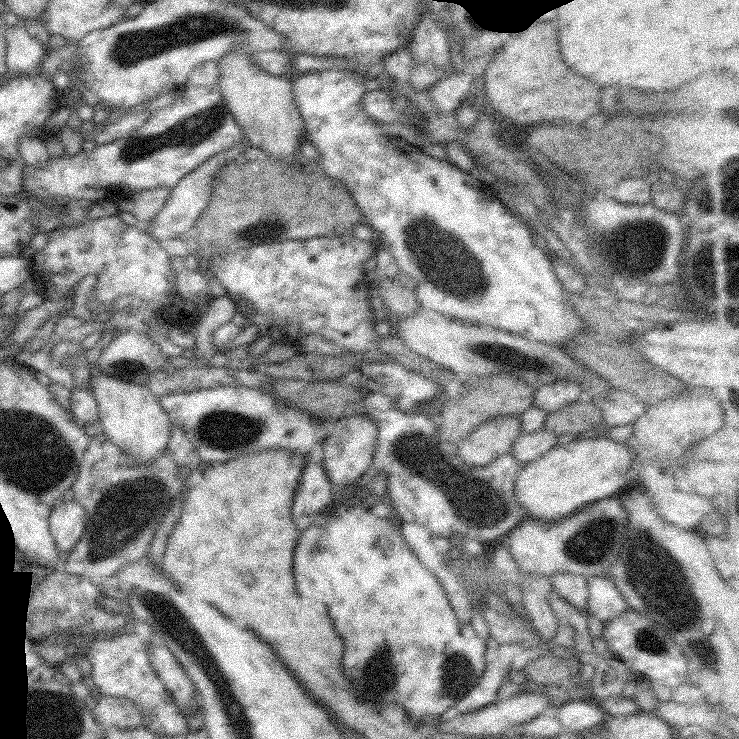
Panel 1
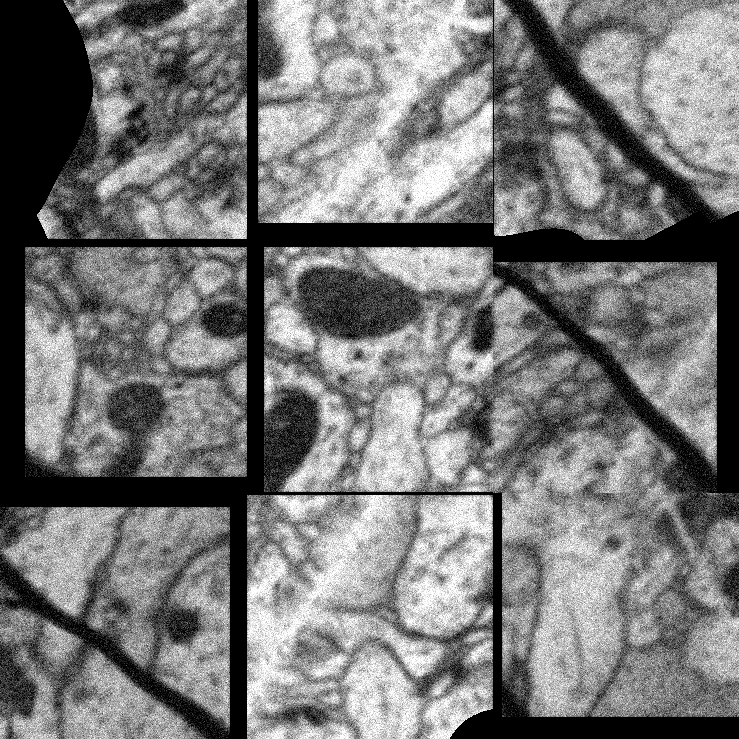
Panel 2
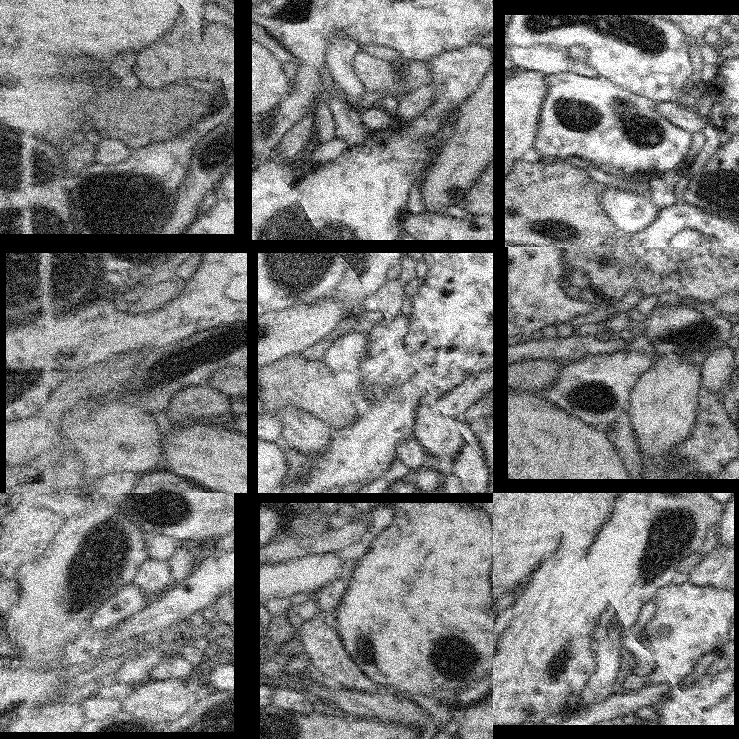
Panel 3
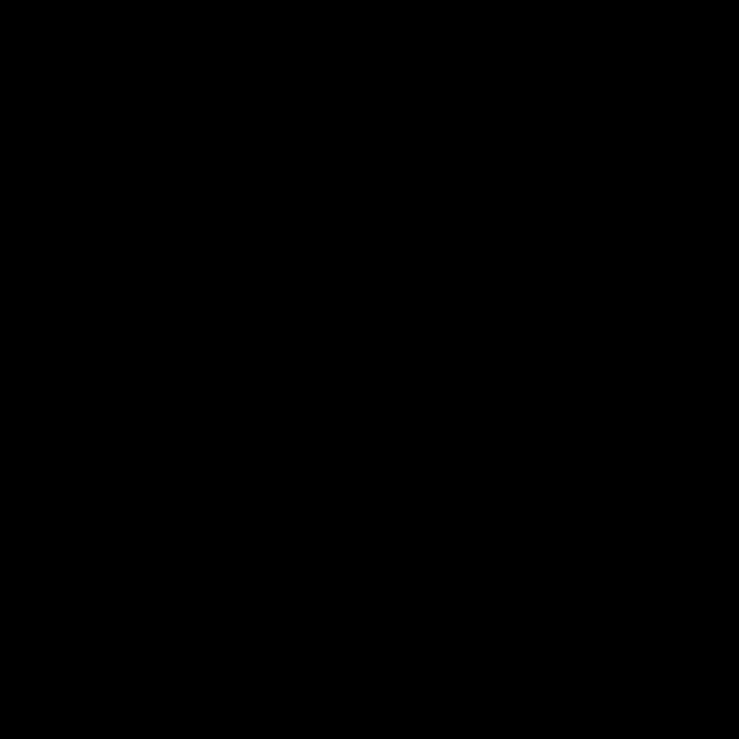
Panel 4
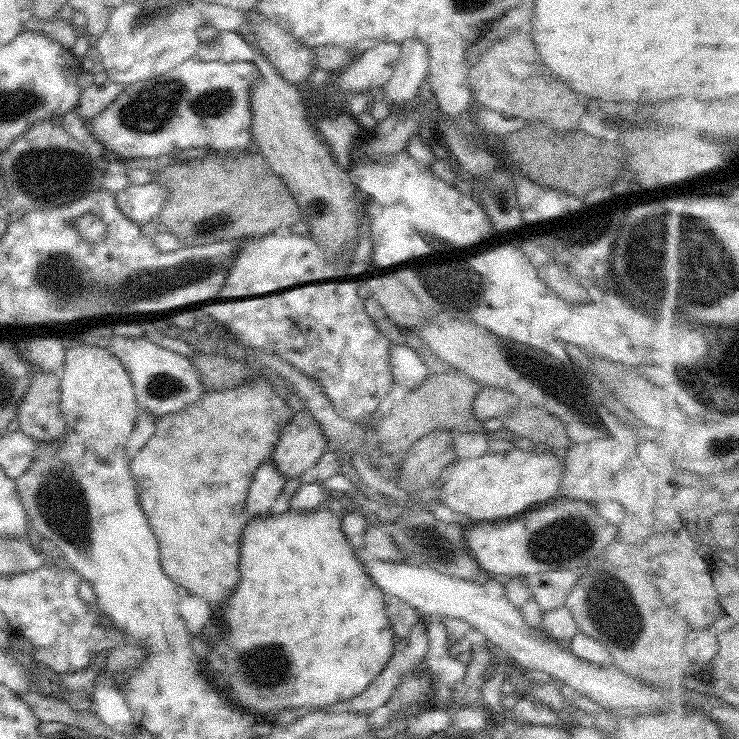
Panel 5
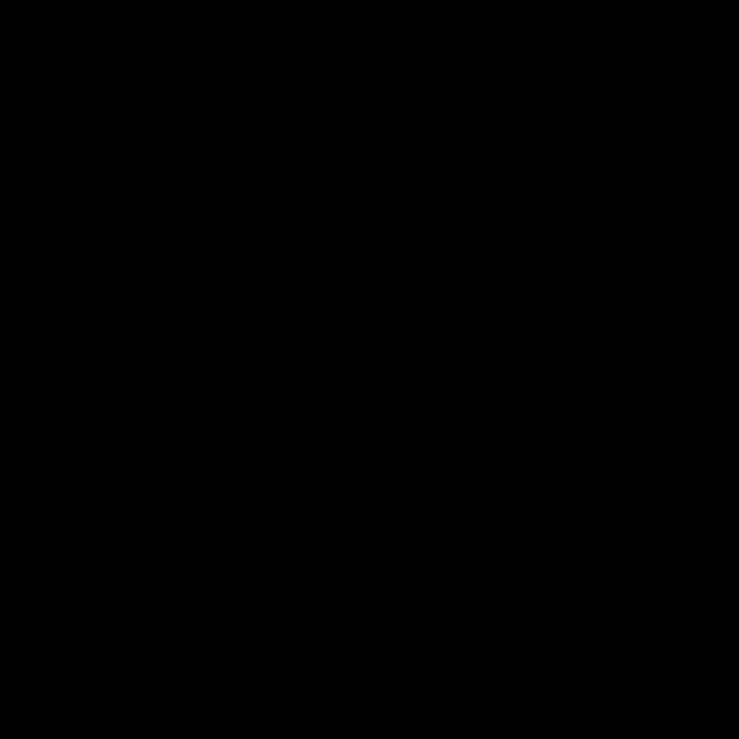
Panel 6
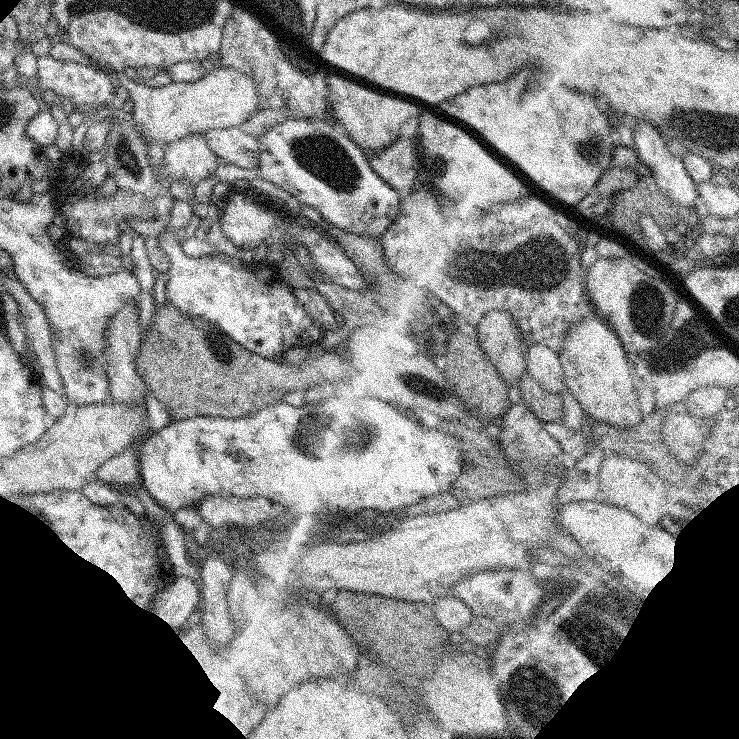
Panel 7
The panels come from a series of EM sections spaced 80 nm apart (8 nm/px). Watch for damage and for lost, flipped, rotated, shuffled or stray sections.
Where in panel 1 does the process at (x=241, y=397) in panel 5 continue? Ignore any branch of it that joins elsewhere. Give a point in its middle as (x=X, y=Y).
(x=231, y=554)

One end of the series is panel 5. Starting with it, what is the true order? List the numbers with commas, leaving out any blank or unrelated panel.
5, 3, 1, 7, 2

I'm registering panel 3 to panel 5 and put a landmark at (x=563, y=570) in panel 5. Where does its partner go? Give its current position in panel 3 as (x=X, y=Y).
(x=147, y=530)

